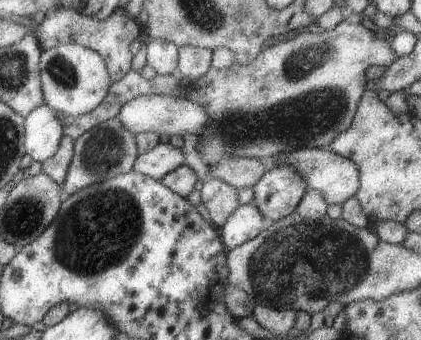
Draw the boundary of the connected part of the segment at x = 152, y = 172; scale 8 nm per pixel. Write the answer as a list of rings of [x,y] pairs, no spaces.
[[[158,142],[152,149],[138,154],[132,169],[147,175],[155,180],[160,180],[168,172],[182,166],[184,159],[180,149],[174,148],[168,142]]]

